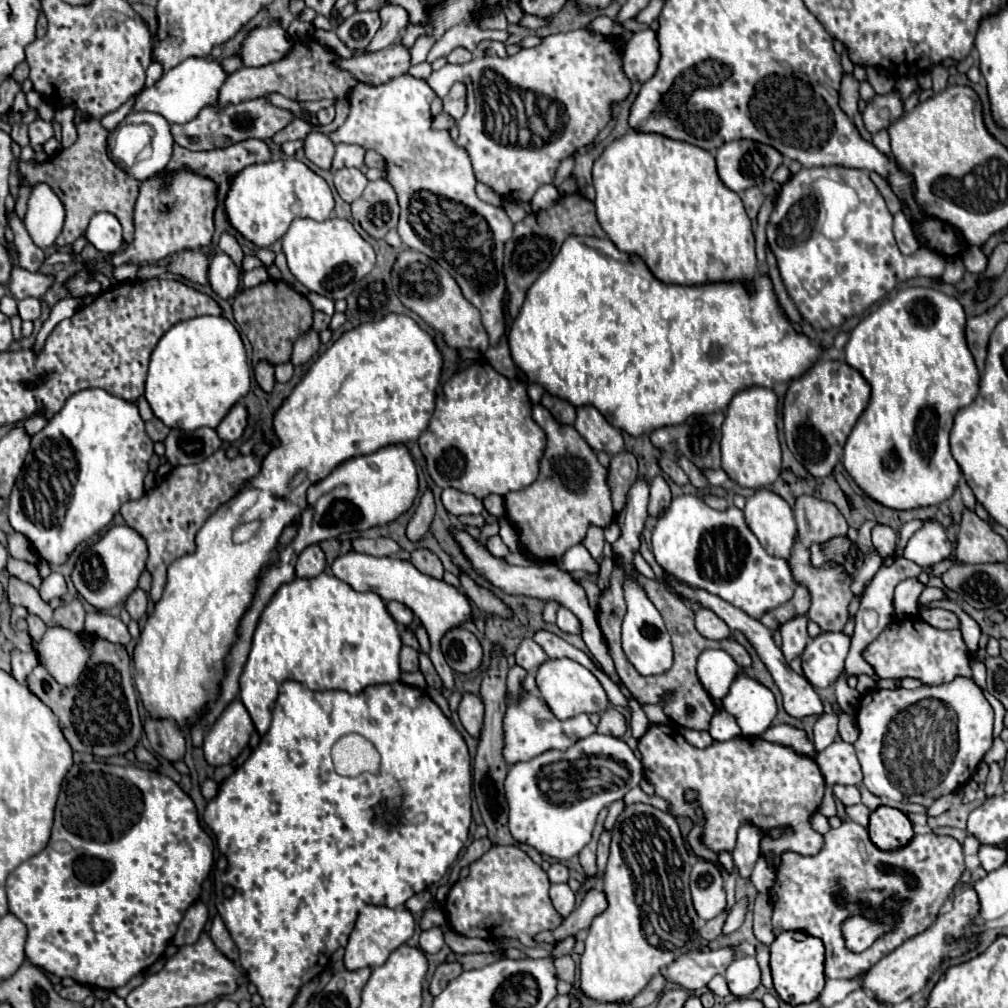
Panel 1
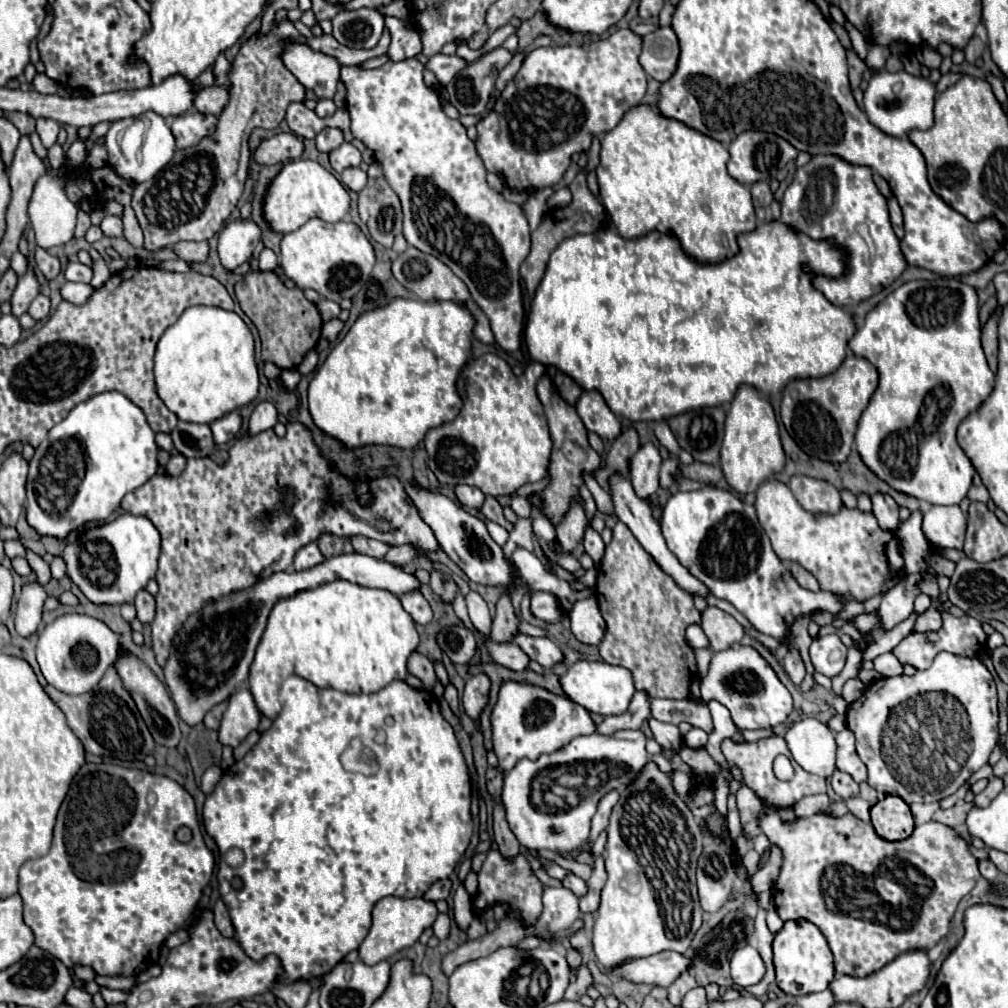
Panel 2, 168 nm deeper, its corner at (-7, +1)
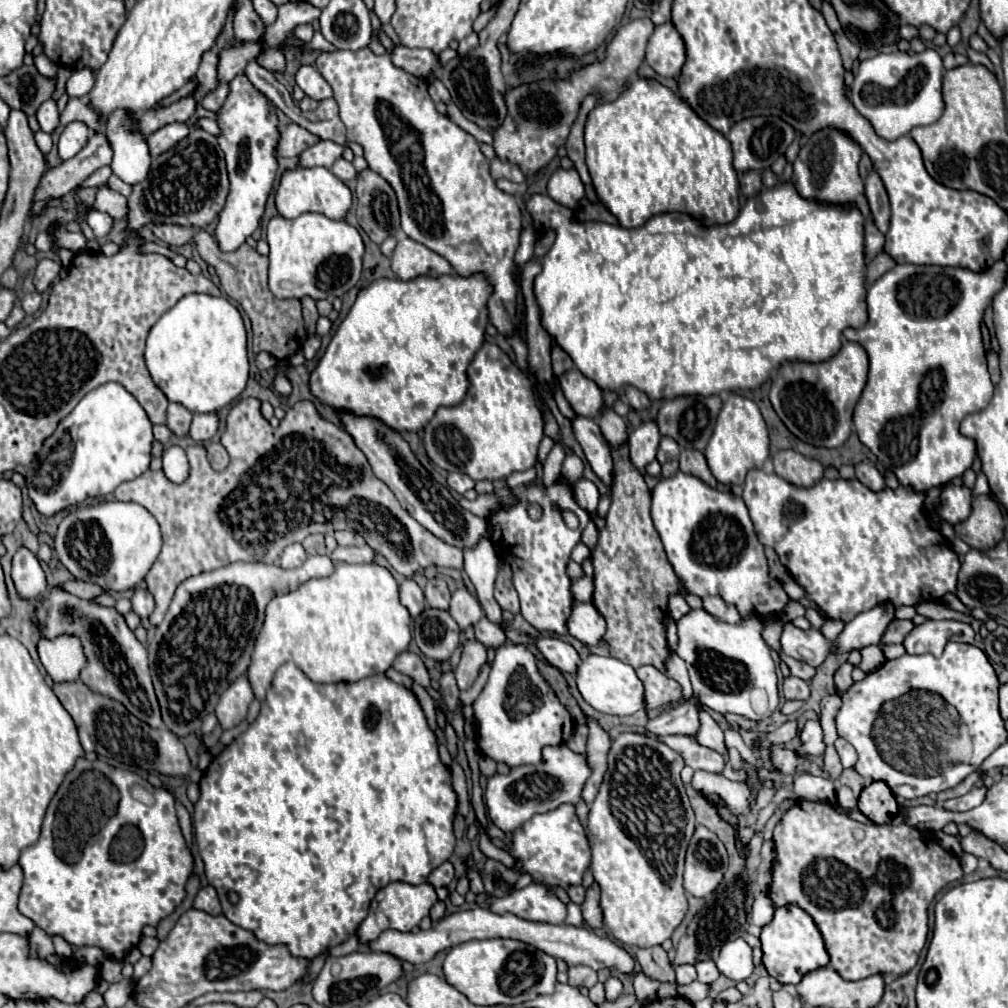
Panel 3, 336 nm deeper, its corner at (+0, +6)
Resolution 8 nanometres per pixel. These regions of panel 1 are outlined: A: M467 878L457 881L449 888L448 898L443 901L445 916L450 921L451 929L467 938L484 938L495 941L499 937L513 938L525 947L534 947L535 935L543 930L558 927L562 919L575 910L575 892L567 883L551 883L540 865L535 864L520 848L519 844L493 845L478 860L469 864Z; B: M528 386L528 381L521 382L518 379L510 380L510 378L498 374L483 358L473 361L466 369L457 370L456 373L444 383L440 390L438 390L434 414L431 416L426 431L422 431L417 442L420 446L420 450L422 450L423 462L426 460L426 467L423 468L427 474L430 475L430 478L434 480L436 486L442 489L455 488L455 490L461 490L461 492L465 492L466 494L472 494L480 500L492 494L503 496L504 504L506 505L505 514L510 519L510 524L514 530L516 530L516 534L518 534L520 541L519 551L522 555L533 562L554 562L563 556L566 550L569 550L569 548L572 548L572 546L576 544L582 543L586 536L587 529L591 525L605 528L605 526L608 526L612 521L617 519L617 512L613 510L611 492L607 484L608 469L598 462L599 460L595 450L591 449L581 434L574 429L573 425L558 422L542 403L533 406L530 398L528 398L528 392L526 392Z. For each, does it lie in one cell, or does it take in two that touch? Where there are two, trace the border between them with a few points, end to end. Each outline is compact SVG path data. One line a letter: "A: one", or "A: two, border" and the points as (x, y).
A: two, border (551, 883), (548, 886), (548, 897), (551, 905), (563, 918)
B: two, border (533, 406), (532, 418), (546, 437), (538, 475), (532, 483), (503, 497)

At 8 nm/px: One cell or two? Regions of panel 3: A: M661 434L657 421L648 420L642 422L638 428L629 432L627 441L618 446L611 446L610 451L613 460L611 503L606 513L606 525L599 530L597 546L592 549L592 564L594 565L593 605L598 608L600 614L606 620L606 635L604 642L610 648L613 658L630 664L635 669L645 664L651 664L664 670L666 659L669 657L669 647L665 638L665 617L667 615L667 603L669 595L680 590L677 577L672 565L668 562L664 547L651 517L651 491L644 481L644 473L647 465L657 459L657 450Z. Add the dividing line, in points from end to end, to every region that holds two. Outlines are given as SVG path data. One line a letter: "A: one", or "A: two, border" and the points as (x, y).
A: two, border (627, 440), (629, 460), (643, 473)

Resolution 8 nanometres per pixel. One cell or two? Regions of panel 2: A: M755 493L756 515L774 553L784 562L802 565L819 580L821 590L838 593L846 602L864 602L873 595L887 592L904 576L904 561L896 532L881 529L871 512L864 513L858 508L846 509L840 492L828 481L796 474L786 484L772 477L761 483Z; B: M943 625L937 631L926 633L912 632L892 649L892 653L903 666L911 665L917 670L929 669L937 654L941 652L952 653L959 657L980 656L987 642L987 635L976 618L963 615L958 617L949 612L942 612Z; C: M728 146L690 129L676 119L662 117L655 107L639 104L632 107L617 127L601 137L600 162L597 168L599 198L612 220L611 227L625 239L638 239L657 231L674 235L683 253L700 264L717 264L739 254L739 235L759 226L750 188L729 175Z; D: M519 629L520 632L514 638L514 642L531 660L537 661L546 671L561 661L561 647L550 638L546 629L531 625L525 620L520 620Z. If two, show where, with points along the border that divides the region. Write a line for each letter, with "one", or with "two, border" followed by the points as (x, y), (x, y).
A: two, border (788, 484), (788, 488), (794, 498), (815, 516), (835, 514), (843, 508)
B: one
C: one
D: two, border (520, 632), (530, 636), (548, 636)

